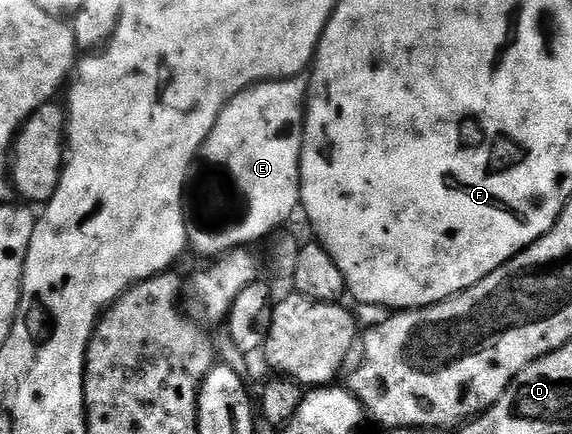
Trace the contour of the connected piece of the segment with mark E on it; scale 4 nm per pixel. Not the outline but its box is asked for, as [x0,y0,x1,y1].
[185,76,309,259]

